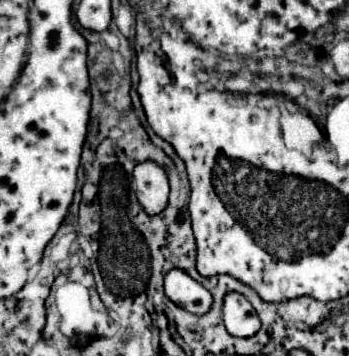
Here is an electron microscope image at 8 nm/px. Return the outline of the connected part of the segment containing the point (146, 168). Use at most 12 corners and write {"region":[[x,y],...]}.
{"region":[[156,162],[134,168],[136,196],[148,214],[168,202],[168,178]]}

